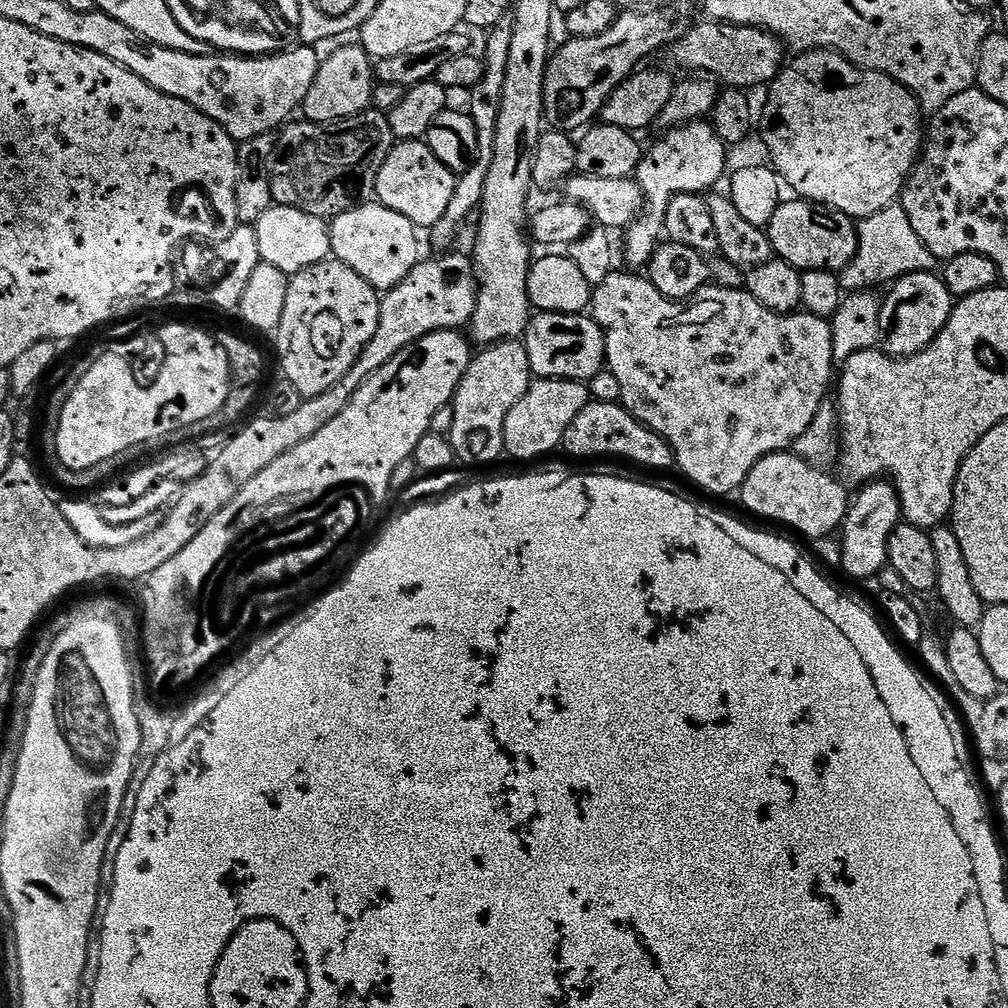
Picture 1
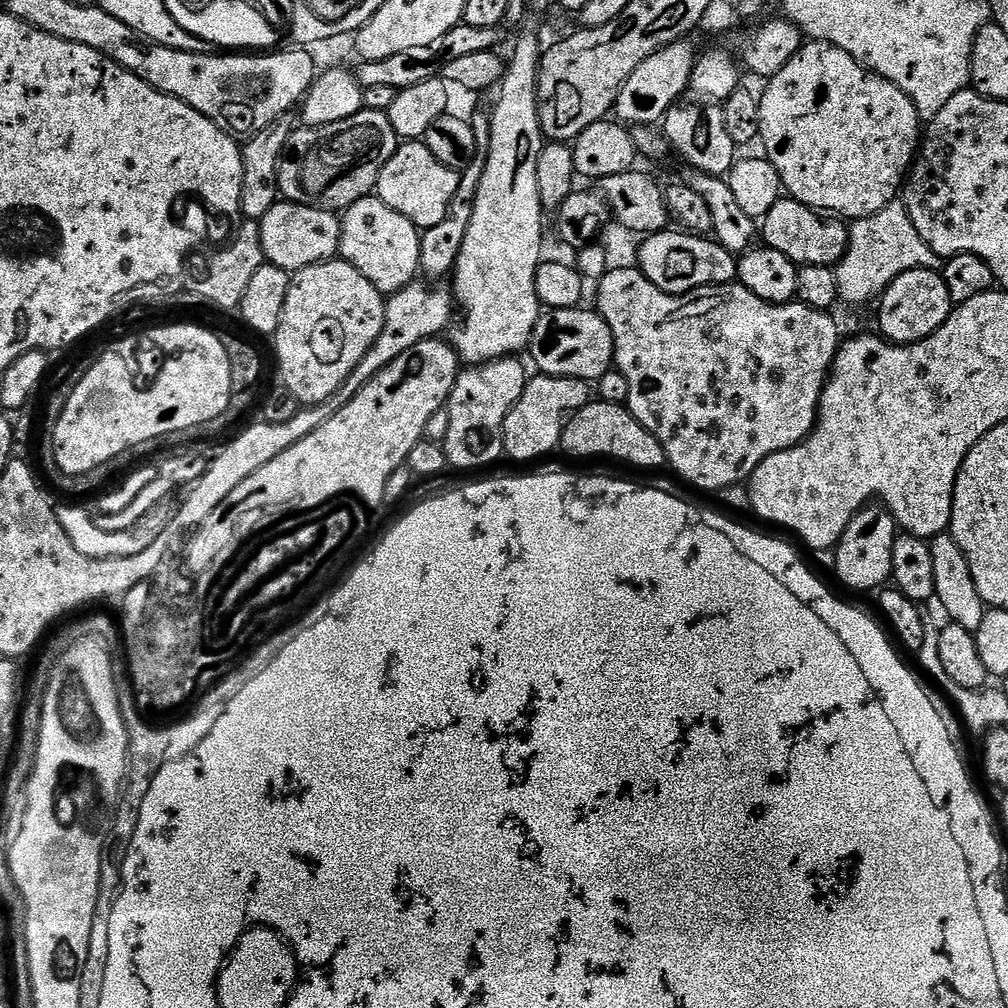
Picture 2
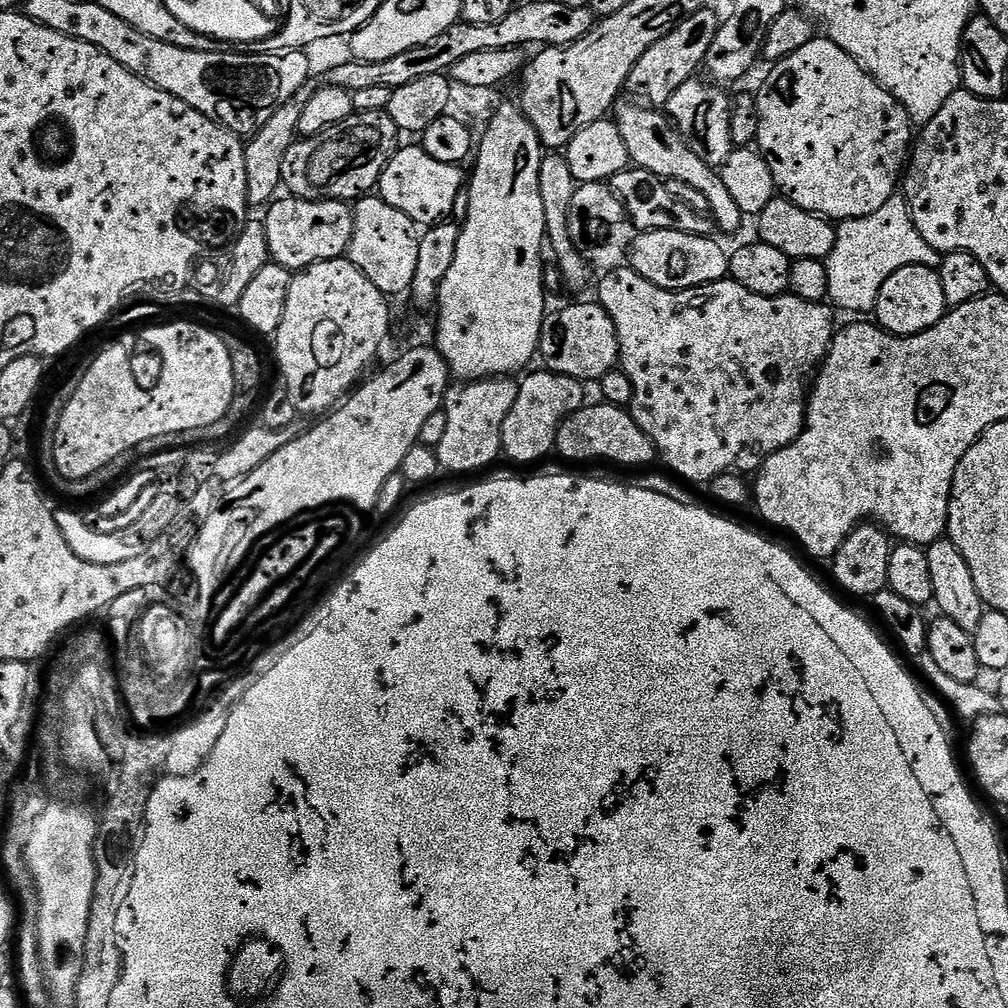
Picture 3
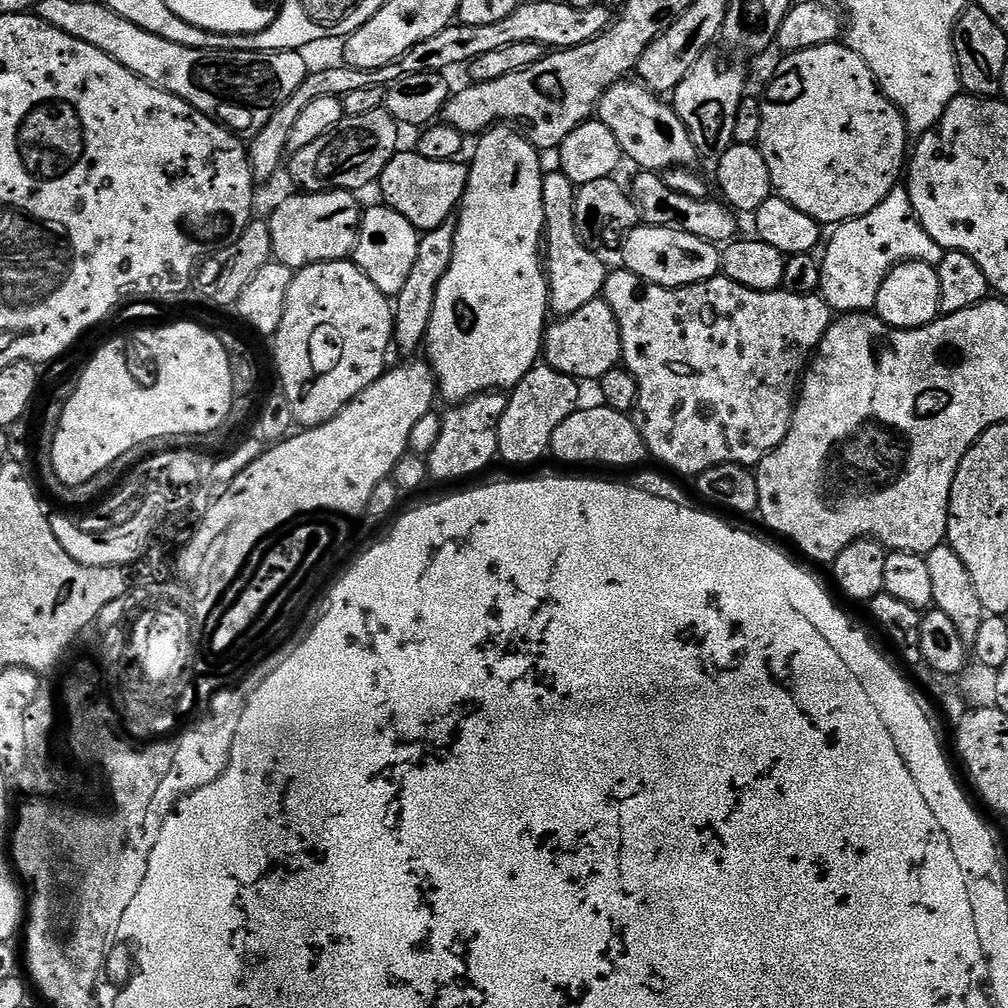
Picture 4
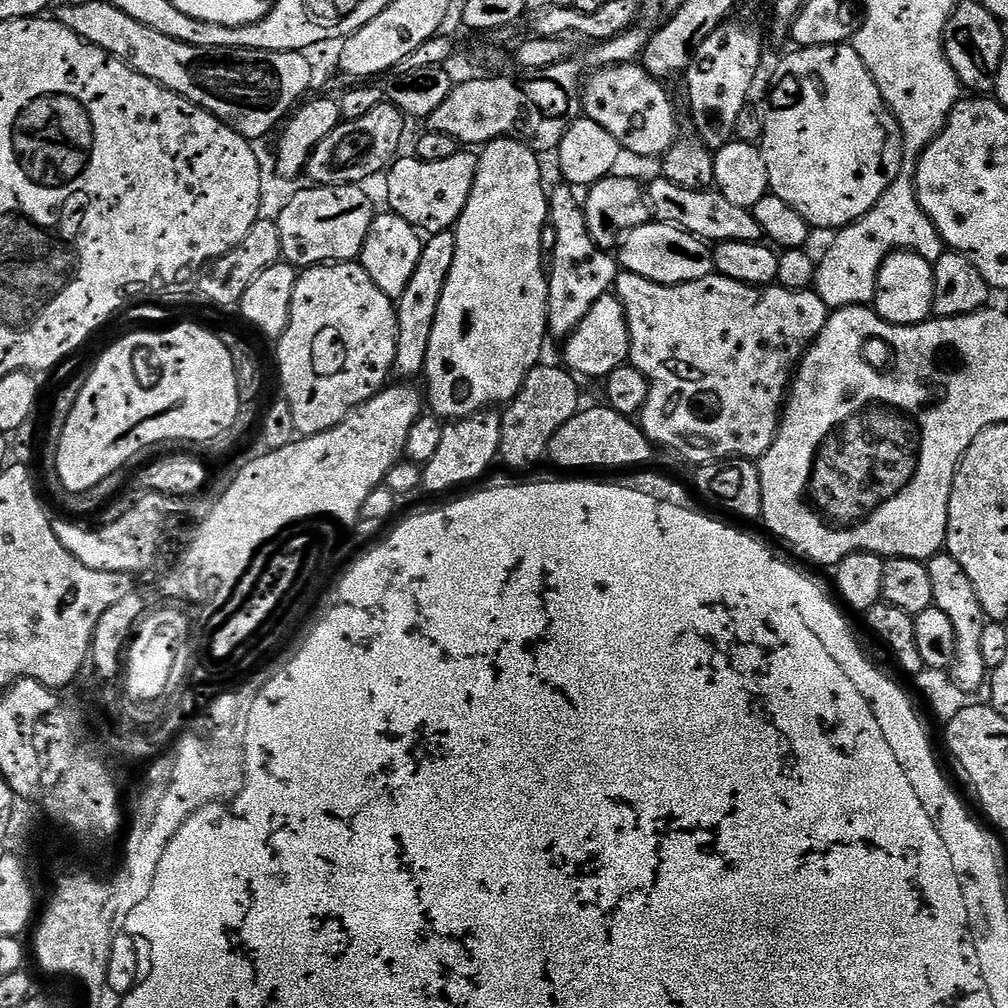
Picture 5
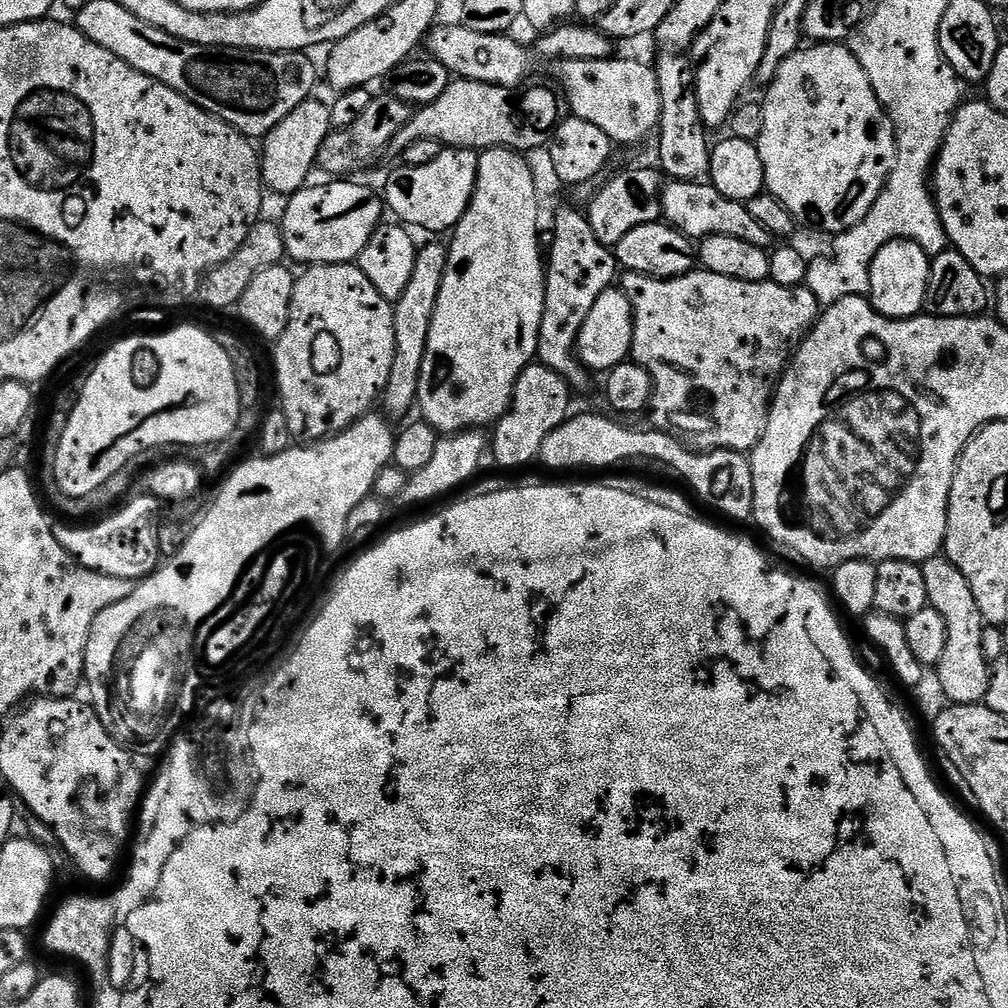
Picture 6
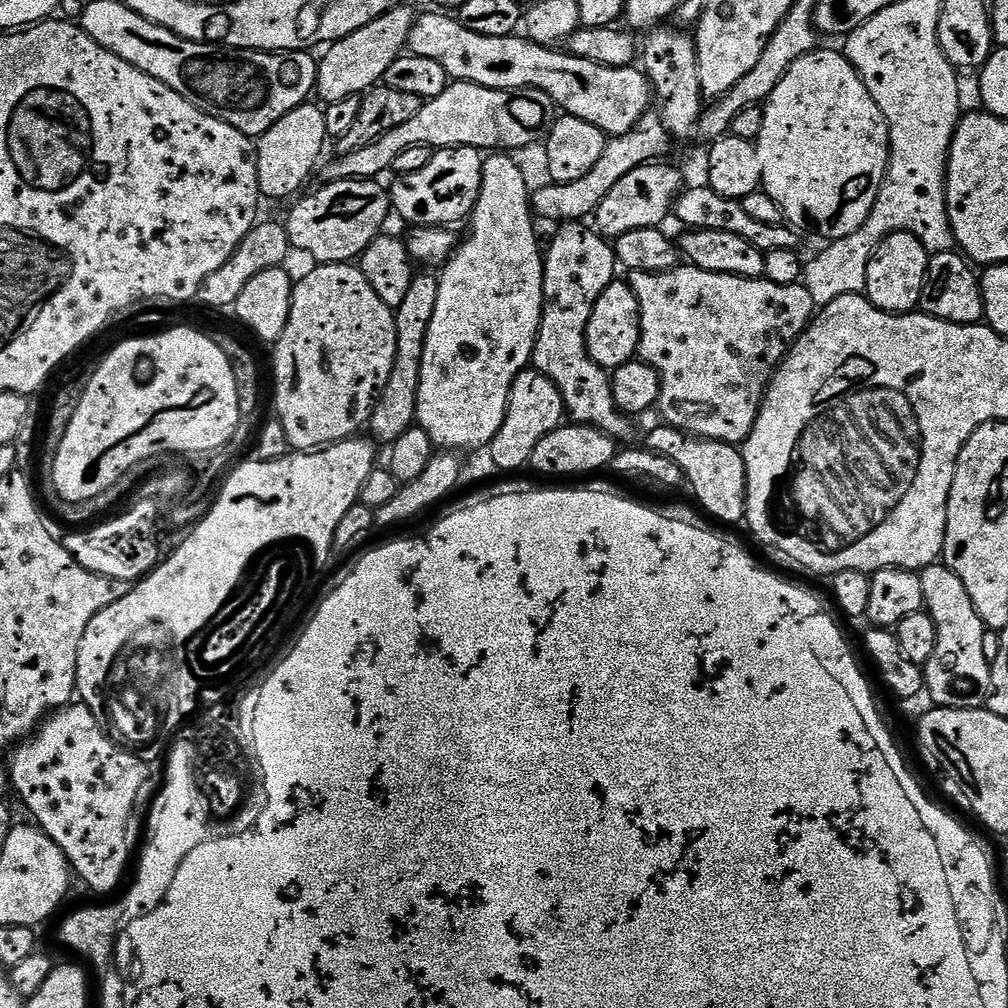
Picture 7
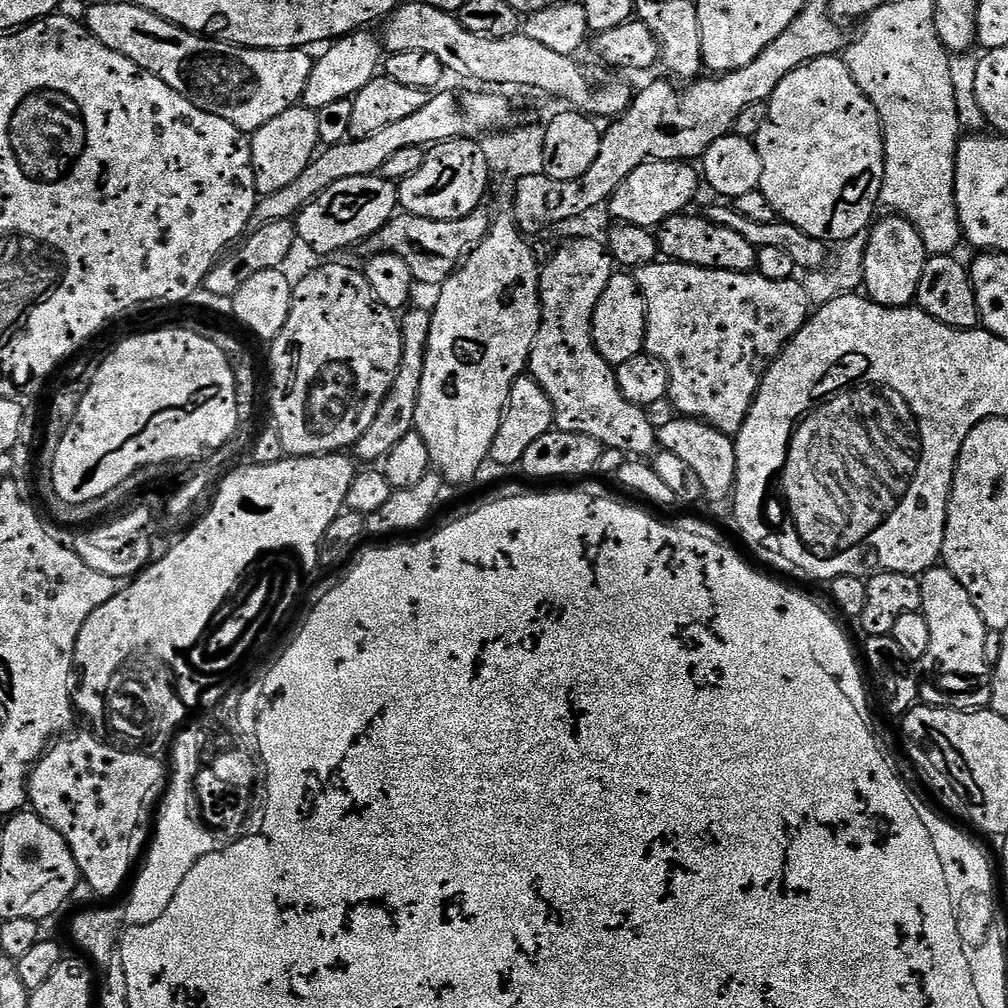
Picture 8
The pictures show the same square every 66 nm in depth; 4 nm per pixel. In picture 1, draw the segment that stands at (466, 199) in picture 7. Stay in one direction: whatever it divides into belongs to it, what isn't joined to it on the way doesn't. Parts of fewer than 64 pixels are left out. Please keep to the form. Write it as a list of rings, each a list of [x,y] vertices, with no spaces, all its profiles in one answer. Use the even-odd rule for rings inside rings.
[[[423,139],[405,140],[393,147],[376,179],[375,199],[390,210],[398,210],[417,229],[431,230],[446,214],[450,198],[454,198],[457,173],[451,172],[430,150]]]

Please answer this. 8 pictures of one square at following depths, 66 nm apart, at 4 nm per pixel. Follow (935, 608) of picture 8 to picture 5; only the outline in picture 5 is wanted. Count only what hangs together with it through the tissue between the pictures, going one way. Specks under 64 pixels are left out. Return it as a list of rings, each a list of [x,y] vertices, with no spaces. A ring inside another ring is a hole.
[[[937,554],[926,562],[930,570],[930,587],[934,590],[932,603],[946,618],[950,618],[954,626],[956,639],[956,661],[952,664],[950,675],[956,685],[966,693],[975,693],[975,688],[985,687],[986,669],[982,662],[982,630],[986,617],[978,602],[978,594],[974,594],[974,586],[970,586],[970,578],[966,578],[966,570],[958,566],[953,556]],[[985,675],[985,676],[984,676]]]

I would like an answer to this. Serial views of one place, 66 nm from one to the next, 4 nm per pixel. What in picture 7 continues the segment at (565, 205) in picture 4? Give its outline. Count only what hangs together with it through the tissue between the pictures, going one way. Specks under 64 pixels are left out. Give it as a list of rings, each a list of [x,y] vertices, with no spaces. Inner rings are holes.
[[[568,222],[563,225],[564,228],[552,240],[552,245],[547,245],[546,255],[544,256],[544,309],[542,310],[542,318],[540,319],[540,329],[536,335],[536,345],[532,351],[531,367],[537,372],[546,374],[546,378],[550,378],[550,382],[554,382],[554,386],[558,386],[558,394],[562,394],[562,402],[564,403],[564,411],[577,424],[585,424],[591,428],[597,428],[606,433],[607,436],[613,438],[621,438],[620,436],[628,436],[634,432],[634,424],[629,417],[620,412],[618,406],[614,402],[614,390],[612,389],[612,378],[609,369],[598,366],[598,362],[594,362],[594,358],[590,358],[588,347],[586,346],[586,326],[590,322],[590,314],[594,310],[594,302],[598,302],[598,298],[602,298],[602,290],[606,290],[606,286],[610,286],[612,281],[617,279],[618,261],[616,259],[615,247],[599,232],[593,230],[584,222]]]

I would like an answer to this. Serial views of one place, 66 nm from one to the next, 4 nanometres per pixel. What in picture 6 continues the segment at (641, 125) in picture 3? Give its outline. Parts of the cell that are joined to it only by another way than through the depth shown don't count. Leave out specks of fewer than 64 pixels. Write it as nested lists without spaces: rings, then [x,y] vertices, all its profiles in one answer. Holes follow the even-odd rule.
[[[557,60],[551,65],[551,75],[562,89],[566,108],[575,119],[598,126],[602,134],[609,136],[613,145],[640,144],[648,135],[655,133],[660,126],[660,95],[655,67],[643,64],[640,60]]]

